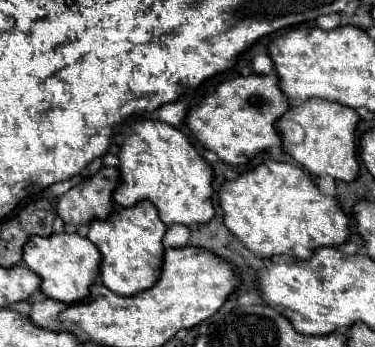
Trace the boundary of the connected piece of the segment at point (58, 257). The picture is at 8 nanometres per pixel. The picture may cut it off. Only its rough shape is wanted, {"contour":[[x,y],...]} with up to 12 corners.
{"contour":[[77,233],[31,237],[23,261],[45,297],[83,301],[101,253]]}

